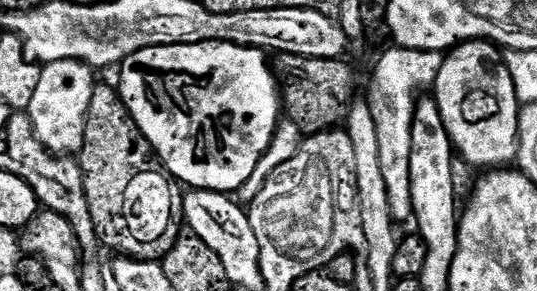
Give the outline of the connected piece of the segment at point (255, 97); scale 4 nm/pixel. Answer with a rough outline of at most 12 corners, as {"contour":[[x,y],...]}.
{"contour":[[206,42],[122,61],[167,175],[237,192],[280,121],[263,51]]}

